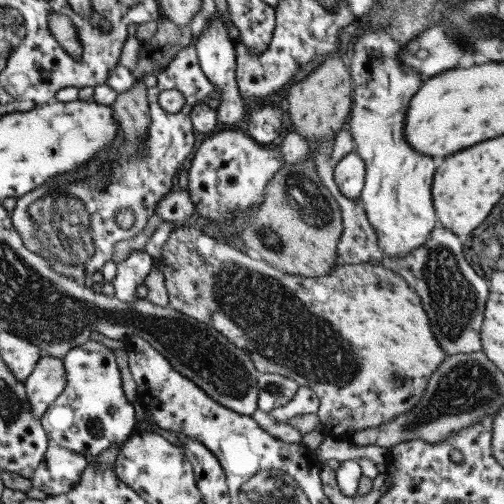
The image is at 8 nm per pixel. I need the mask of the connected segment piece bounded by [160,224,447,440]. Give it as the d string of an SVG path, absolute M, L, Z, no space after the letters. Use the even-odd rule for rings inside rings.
M181 224L175 225L171 234L169 234L169 238L165 240L161 248L161 256L163 259L160 262L160 271L163 273L168 306L181 314L208 324L230 344L244 350L259 373L267 372L285 376L285 378L294 380L299 387L310 388L319 400L319 407L314 413L317 415L320 423L319 427L325 437L347 440L357 429L377 426L411 409L423 395L429 375L447 357L433 339L433 334L429 330L429 320L425 316L425 310L421 306L421 300L419 300L417 292L409 285L405 285L404 281L399 276L396 276L395 272L383 268L381 264L369 265L369 263L361 262L361 264L336 265L329 274L319 278L289 276L256 258L251 252L248 254L241 253L241 251L228 246L227 242L209 237L207 231L197 232L195 228L189 228L189 226Z

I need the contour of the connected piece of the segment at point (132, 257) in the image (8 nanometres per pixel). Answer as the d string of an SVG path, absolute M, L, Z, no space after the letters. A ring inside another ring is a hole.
M131 250L131 254L122 262L117 262L115 278L110 282L115 298L121 302L133 302L135 289L151 272L153 262L151 256L143 250Z

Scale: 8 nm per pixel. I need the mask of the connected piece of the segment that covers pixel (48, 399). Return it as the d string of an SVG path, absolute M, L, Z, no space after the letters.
M41 354L23 386L29 410L33 417L40 419L65 386L62 359Z

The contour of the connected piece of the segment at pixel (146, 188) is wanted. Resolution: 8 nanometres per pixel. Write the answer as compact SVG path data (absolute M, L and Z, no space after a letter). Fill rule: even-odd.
M189 44L185 46L185 48L179 50L175 56L173 56L173 60L170 60L163 71L157 75L157 82L156 85L153 87L149 87L147 89L147 104L149 110L149 127L147 127L147 133L145 133L145 137L143 137L143 145L141 147L137 147L137 151L133 151L133 153L125 153L125 155L121 155L120 159L117 161L117 158L113 158L112 160L105 160L105 162L101 162L101 164L95 164L95 170L97 170L97 175L95 172L91 172L91 174L85 174L81 180L75 180L75 182L71 182L71 184L63 184L63 186L67 186L64 189L55 189L55 192L49 191L48 187L41 186L37 188L33 188L32 191L29 191L27 195L20 196L20 199L17 199L15 204L15 208L11 210L11 216L9 216L10 223L12 224L12 228L14 232L20 237L22 244L24 245L25 249L28 249L29 252L36 253L37 255L41 256L41 258L45 258L46 263L49 264L50 268L52 269L53 273L57 275L63 276L67 279L72 279L73 281L77 282L79 285L83 284L84 278L87 275L91 275L94 272L98 272L101 270L102 266L110 259L112 254L113 245L116 242L122 240L128 240L132 237L136 236L138 233L141 233L143 228L145 228L145 224L147 224L147 220L149 217L152 216L154 213L154 206L155 204L161 199L169 189L171 189L171 178L175 175L175 170L179 168L179 164L185 160L185 157L189 152L191 152L191 148L193 148L193 128L192 124L190 123L189 113L195 104L205 101L207 97L211 95L215 95L215 86L205 78L205 75L201 72L201 68L199 68L199 60L197 60L197 54L195 54L195 48L193 44ZM160 90L177 90L181 96L183 96L185 103L181 107L181 109L174 113L170 114L167 113L165 110L162 110L158 103L157 103L157 94L159 94ZM121 208L127 208L134 213L134 222L128 230L120 230L115 223L112 222L114 215L118 210Z

